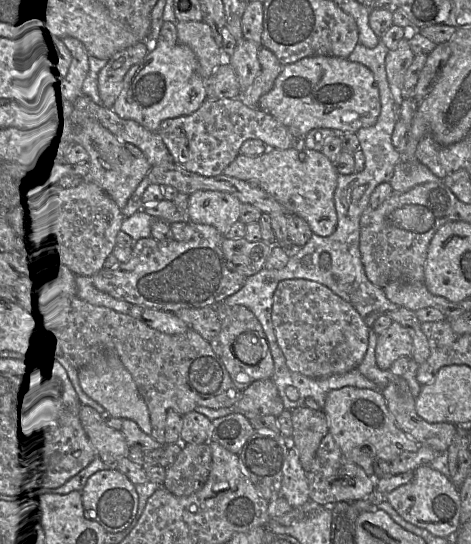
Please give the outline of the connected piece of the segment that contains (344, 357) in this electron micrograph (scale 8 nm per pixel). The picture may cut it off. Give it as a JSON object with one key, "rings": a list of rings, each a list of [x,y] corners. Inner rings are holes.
{"rings":[[[281,281],[273,295],[272,323],[287,367],[311,379],[358,369],[367,352],[370,328],[365,320],[352,305],[317,282]]]}

